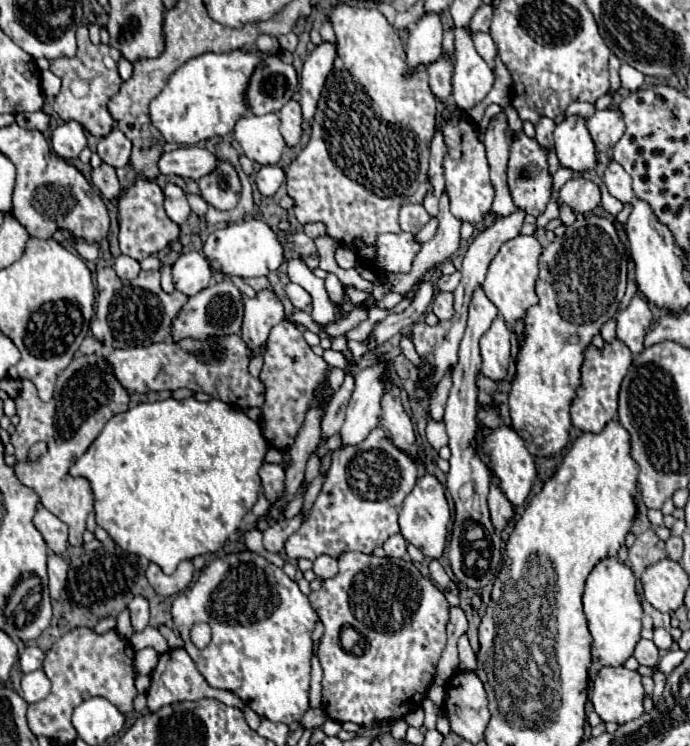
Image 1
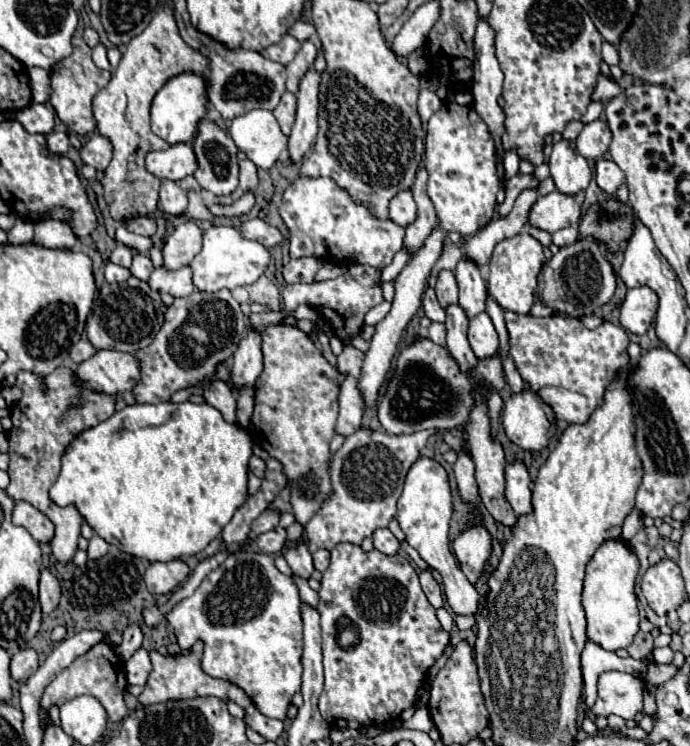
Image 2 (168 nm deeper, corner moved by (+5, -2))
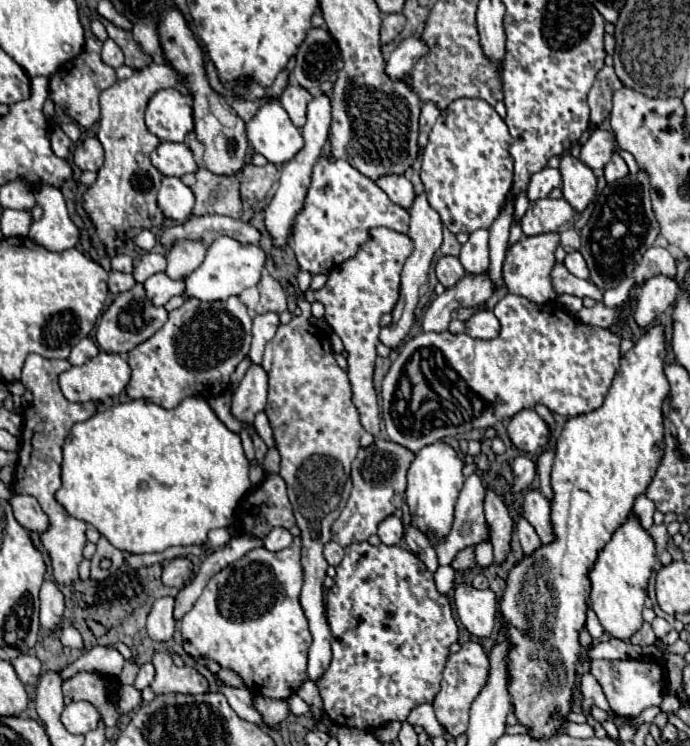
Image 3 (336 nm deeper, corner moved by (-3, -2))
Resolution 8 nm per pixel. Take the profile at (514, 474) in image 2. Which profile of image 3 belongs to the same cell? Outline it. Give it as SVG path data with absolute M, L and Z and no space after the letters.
M529 489L525 493L523 509L525 509L525 519L535 527L541 541L545 545L553 543L555 533L553 533L553 527L551 527L551 507L549 507L549 501L541 495L541 491Z

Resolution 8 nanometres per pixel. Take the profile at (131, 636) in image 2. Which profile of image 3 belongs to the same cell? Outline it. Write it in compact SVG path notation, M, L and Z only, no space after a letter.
M129 659L129 661L125 661L125 667L117 679L121 685L133 685L135 677L137 677L137 663L135 663L135 659Z

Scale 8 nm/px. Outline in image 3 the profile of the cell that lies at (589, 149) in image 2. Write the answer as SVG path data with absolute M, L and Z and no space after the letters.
M595 129L581 147L581 161L591 169L603 169L615 151L615 137L605 129Z

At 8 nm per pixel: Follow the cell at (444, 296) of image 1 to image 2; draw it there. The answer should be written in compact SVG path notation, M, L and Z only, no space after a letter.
M441 271L439 273L435 291L437 291L437 301L443 309L457 303L457 281L455 281L453 271Z

